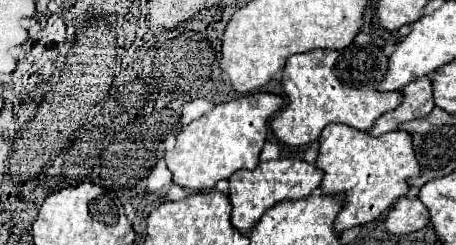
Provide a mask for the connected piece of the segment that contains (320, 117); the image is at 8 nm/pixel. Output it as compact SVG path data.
M349 45L339 51L315 49L291 55L283 69L283 89L287 105L273 117L271 127L279 141L287 145L309 145L329 123L343 123L369 131L373 121L395 109L403 101L401 91L379 91L377 85L387 75L389 57L373 45Z

